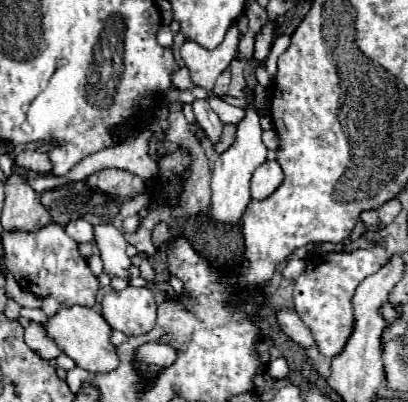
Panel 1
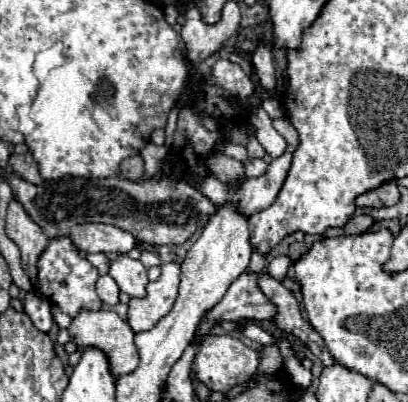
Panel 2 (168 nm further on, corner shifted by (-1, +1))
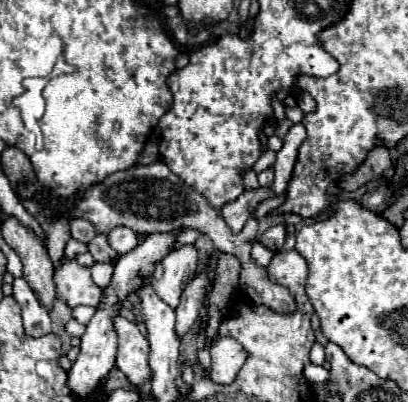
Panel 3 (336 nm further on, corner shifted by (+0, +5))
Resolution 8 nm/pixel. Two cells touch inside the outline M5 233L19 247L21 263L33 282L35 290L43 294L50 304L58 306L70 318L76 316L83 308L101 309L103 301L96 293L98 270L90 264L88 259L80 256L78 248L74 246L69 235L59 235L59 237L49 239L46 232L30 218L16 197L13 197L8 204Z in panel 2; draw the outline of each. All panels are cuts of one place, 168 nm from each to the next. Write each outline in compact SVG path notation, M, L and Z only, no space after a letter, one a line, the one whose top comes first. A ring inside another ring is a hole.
M13 197L8 204L5 233L19 247L24 271L30 277L31 282L35 282L37 259L46 249L49 237L42 227L30 218L16 197Z
M59 235L49 239L46 249L42 251L37 259L37 276L33 286L39 294L43 294L50 304L58 306L61 311L68 314L70 318L76 316L80 309L101 309L103 301L96 293L96 282L99 273L96 267L80 256L79 250L72 243L69 235Z

